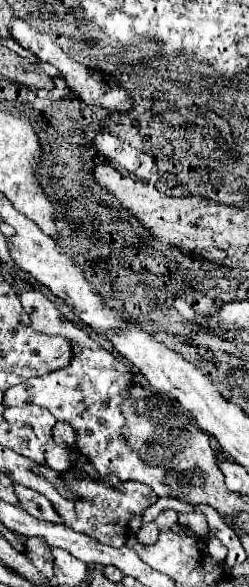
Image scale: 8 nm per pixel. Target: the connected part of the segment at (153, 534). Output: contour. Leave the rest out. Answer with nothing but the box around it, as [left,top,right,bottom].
[138,521,158,545]

